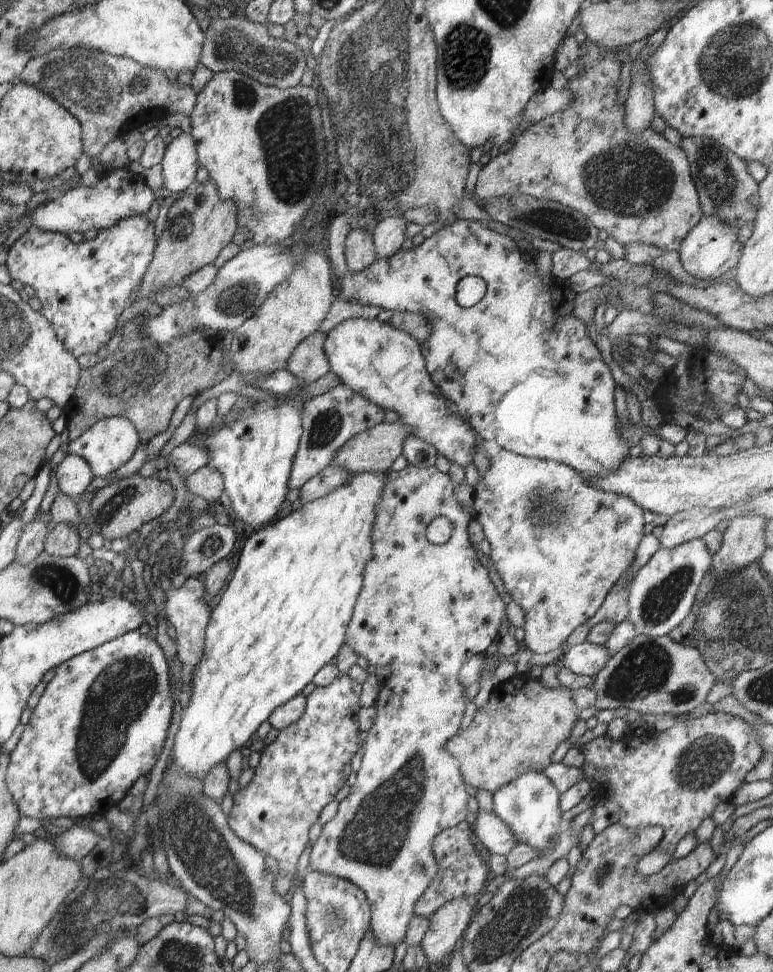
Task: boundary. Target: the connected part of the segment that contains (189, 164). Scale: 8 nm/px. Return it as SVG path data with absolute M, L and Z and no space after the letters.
M183 132L166 146L161 166L167 193L180 194L195 182L200 164L195 141L189 133Z

